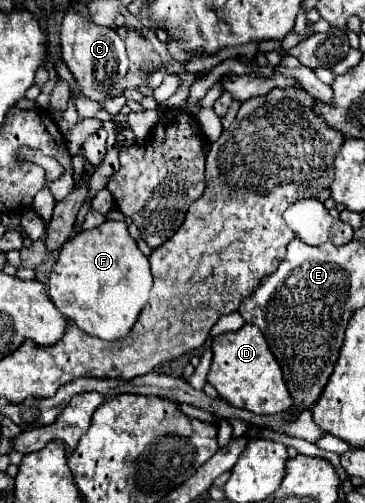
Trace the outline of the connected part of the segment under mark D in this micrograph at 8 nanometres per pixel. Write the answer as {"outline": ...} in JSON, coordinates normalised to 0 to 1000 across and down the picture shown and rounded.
{"outline":[[[671,644],[649,660],[622,660],[584,672],[578,696],[584,696],[584,716],[578,716],[578,736],[567,744],[567,759],[589,767],[589,775],[611,795],[622,795],[644,811],[660,815],[671,811],[715,827],[792,819],[792,811],[803,807],[803,791],[775,755],[770,728],[742,704],[715,656],[704,656],[688,644]]]}

